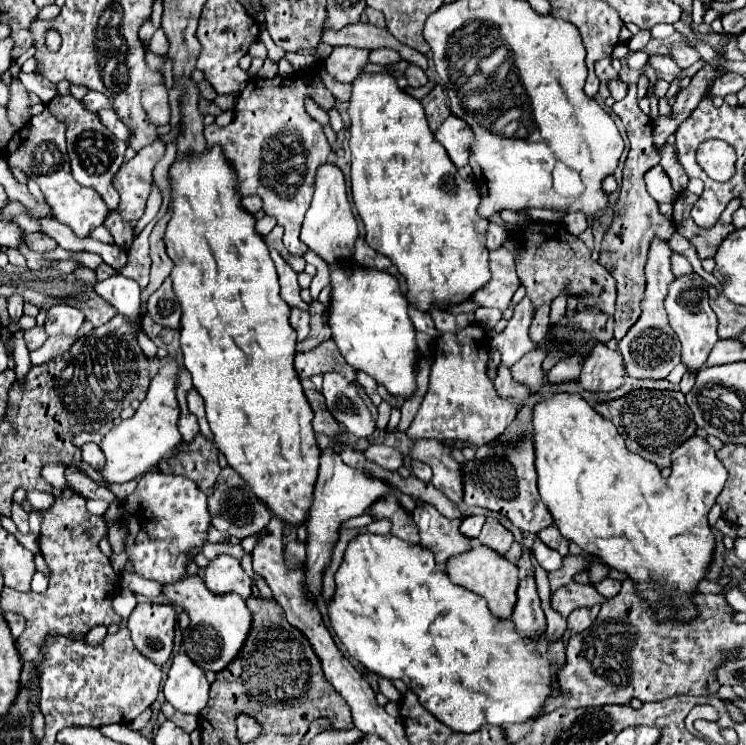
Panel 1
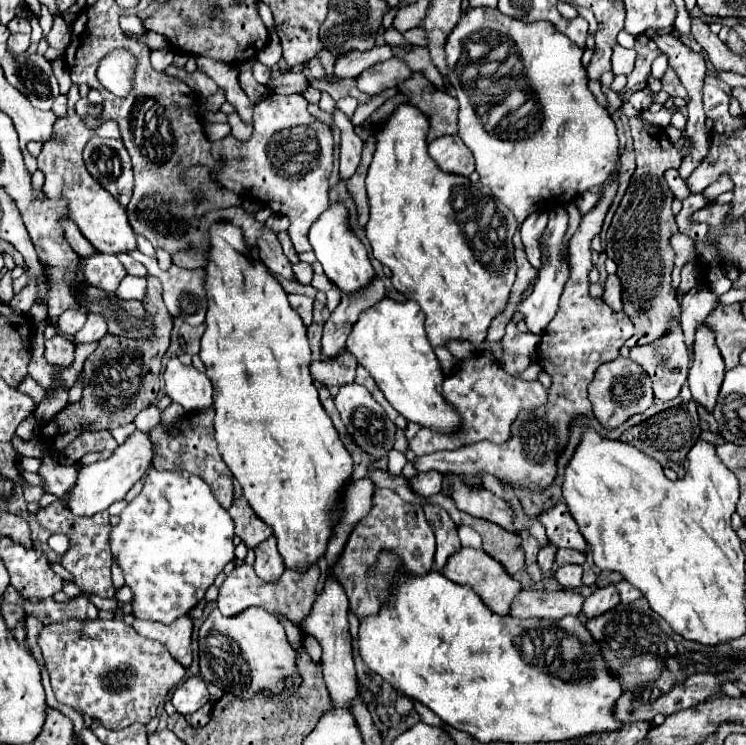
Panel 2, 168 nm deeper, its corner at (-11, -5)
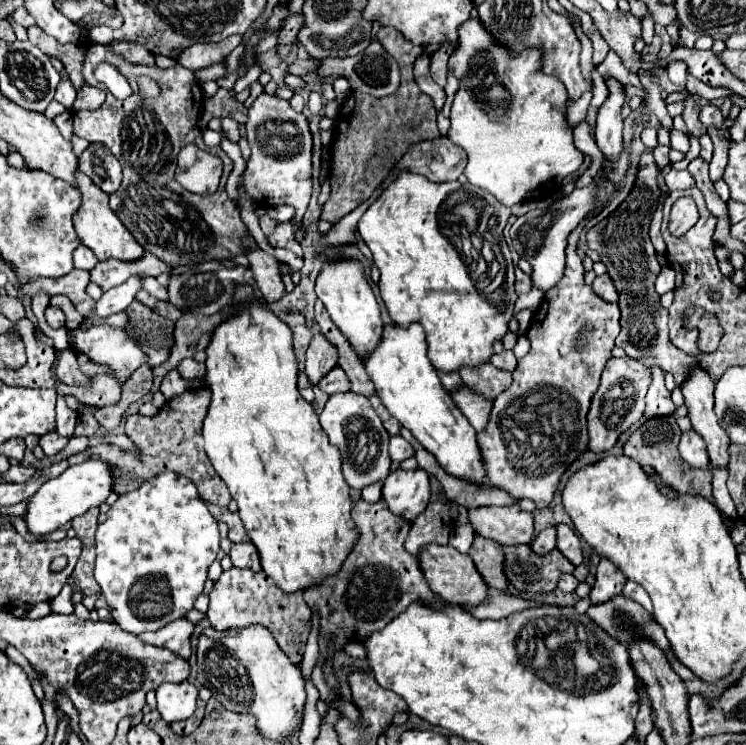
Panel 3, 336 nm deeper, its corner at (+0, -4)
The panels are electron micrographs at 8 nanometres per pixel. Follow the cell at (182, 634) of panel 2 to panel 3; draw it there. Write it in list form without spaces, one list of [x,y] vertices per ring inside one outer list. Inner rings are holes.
[[[176,619],[172,623],[168,623],[164,629],[156,631],[156,633],[140,633],[138,639],[154,645],[154,647],[164,647],[170,649],[172,653],[176,653],[182,659],[190,657],[190,635],[192,635],[194,623],[190,623],[188,619]]]

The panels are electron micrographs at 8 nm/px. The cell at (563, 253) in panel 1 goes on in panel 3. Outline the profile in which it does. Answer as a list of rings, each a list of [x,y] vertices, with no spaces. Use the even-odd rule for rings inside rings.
[[[608,275],[596,277],[594,283],[592,283],[592,289],[594,289],[594,293],[598,293],[598,297],[602,297],[602,299],[608,301],[608,303],[616,303],[616,301],[618,301],[616,287],[612,285],[612,279],[610,279]]]

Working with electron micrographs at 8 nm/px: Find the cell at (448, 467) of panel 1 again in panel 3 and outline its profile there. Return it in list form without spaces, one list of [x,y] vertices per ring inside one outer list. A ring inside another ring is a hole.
[[[474,507],[468,509],[468,519],[476,531],[502,545],[530,543],[532,539],[532,513],[510,507]]]

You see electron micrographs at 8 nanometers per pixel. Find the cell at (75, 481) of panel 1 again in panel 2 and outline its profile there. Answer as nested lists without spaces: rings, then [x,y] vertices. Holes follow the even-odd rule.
[[[49,452],[41,460],[41,468],[37,470],[37,474],[43,478],[43,490],[55,494],[57,498],[63,498],[63,494],[71,492],[77,480],[77,468],[59,464],[55,452]]]

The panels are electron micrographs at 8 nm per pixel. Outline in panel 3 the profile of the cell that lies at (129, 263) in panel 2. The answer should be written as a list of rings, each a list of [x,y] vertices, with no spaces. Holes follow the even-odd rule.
[[[142,275],[140,279],[142,279],[142,287],[144,287],[148,293],[152,293],[152,295],[156,295],[158,299],[164,299],[164,301],[166,301],[166,289],[156,281],[156,277],[152,277],[152,275]]]

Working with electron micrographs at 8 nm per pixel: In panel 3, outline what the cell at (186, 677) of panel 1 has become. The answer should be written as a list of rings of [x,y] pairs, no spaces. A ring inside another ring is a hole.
[[[188,681],[164,683],[156,691],[158,711],[162,719],[168,723],[188,719],[196,709],[196,699],[198,699],[198,689]]]

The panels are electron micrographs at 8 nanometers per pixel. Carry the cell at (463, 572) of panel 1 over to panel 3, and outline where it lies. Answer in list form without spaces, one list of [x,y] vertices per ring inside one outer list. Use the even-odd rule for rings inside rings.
[[[426,545],[424,553],[420,553],[418,559],[420,559],[422,573],[424,573],[430,589],[432,589],[432,593],[442,597],[442,601],[452,603],[452,605],[464,605],[466,603],[470,607],[476,607],[486,599],[488,585],[484,583],[484,577],[476,569],[476,565],[472,563],[470,555],[456,551],[452,545]]]

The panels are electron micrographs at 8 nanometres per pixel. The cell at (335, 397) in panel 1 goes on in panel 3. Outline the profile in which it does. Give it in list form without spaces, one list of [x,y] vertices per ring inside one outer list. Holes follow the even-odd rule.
[[[352,391],[330,395],[330,399],[324,405],[324,411],[320,413],[320,425],[330,437],[330,443],[340,449],[342,473],[350,487],[362,489],[374,481],[384,481],[384,477],[390,473],[390,455],[388,455],[390,435],[364,395]]]

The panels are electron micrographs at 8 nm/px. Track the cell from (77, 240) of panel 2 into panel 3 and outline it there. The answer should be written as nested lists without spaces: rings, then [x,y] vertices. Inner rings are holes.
[[[81,244],[73,252],[73,262],[75,268],[90,271],[96,265],[98,259],[88,247]]]

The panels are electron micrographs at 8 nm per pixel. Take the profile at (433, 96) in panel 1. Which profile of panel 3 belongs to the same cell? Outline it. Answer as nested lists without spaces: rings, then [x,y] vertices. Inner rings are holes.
[[[382,27],[376,39],[396,59],[400,67],[400,87],[396,93],[386,95],[382,99],[370,99],[370,95],[364,93],[350,93],[348,99],[342,103],[340,113],[336,117],[338,135],[330,151],[334,161],[330,175],[332,193],[330,199],[324,203],[320,215],[330,223],[340,221],[344,215],[368,201],[376,187],[384,181],[392,163],[396,163],[412,143],[440,137],[440,131],[436,127],[436,107],[432,105],[432,99],[416,87],[412,75],[412,63],[416,57],[422,55],[424,49],[408,41],[392,27]]]

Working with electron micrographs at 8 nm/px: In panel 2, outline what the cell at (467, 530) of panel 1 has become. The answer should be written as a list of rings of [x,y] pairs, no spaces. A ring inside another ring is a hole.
[[[459,526],[459,538],[461,538],[463,546],[481,548],[481,536],[471,526]]]

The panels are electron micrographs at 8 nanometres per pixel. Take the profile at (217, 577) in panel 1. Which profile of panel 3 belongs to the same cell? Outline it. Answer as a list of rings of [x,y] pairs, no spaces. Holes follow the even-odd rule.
[[[228,569],[222,571],[220,579],[214,583],[210,591],[210,607],[208,607],[210,625],[218,631],[244,627],[244,625],[264,625],[272,631],[274,639],[280,643],[280,649],[292,659],[292,663],[302,661],[302,653],[306,647],[306,639],[310,633],[310,607],[306,605],[302,593],[284,593],[278,589],[266,573],[252,573],[248,569]]]

